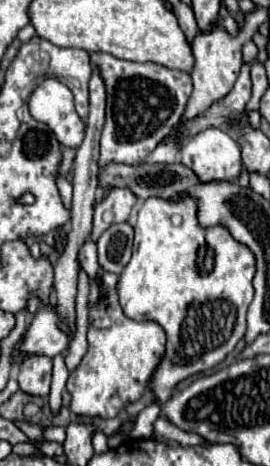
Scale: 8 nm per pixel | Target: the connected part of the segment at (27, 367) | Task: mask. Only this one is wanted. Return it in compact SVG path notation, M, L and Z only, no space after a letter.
M25 355L19 371L19 387L29 395L49 395L51 359L45 355Z

